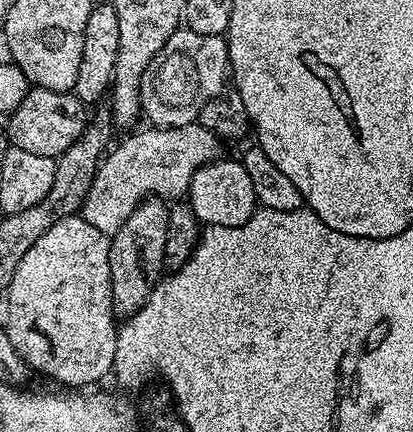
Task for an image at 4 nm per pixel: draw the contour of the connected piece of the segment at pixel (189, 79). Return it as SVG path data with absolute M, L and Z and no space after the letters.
M188 28L177 29L148 65L147 72L140 81L140 104L144 119L148 119L148 123L157 128L181 127L196 121L204 104L218 97L223 90L221 85L224 82L226 85L228 56L229 44L222 35L207 36Z

